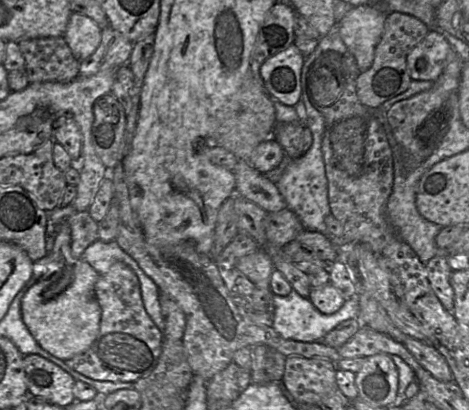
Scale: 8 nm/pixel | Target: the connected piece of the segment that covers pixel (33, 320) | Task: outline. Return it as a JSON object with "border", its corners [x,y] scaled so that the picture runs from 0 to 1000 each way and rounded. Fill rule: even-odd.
{"border":[[[141,546],[122,554],[117,593],[98,627],[96,666],[47,727],[45,768],[87,849],[141,880],[181,859],[211,810],[215,751],[200,712],[211,668],[186,639],[151,622],[151,563]]]}

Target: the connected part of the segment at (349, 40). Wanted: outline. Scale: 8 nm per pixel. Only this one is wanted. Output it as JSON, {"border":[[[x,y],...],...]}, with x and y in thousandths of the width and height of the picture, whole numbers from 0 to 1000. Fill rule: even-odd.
{"border":[[[753,15],[716,56],[725,90],[774,176],[793,159],[800,115],[819,76],[823,39],[797,15]]]}

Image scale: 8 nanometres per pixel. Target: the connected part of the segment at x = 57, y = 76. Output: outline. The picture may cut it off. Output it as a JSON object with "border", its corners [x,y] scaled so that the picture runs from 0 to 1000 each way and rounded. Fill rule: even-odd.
{"border":[[[136,88],[55,95],[41,102],[53,144],[51,171],[62,205],[75,200],[147,200],[168,185],[171,149],[164,146]]]}

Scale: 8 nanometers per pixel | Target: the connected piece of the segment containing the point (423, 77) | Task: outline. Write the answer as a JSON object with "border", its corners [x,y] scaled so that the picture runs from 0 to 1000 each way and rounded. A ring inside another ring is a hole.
{"border":[[[917,76],[868,137],[868,168],[881,198],[930,200],[964,139],[964,117],[932,76]]]}

